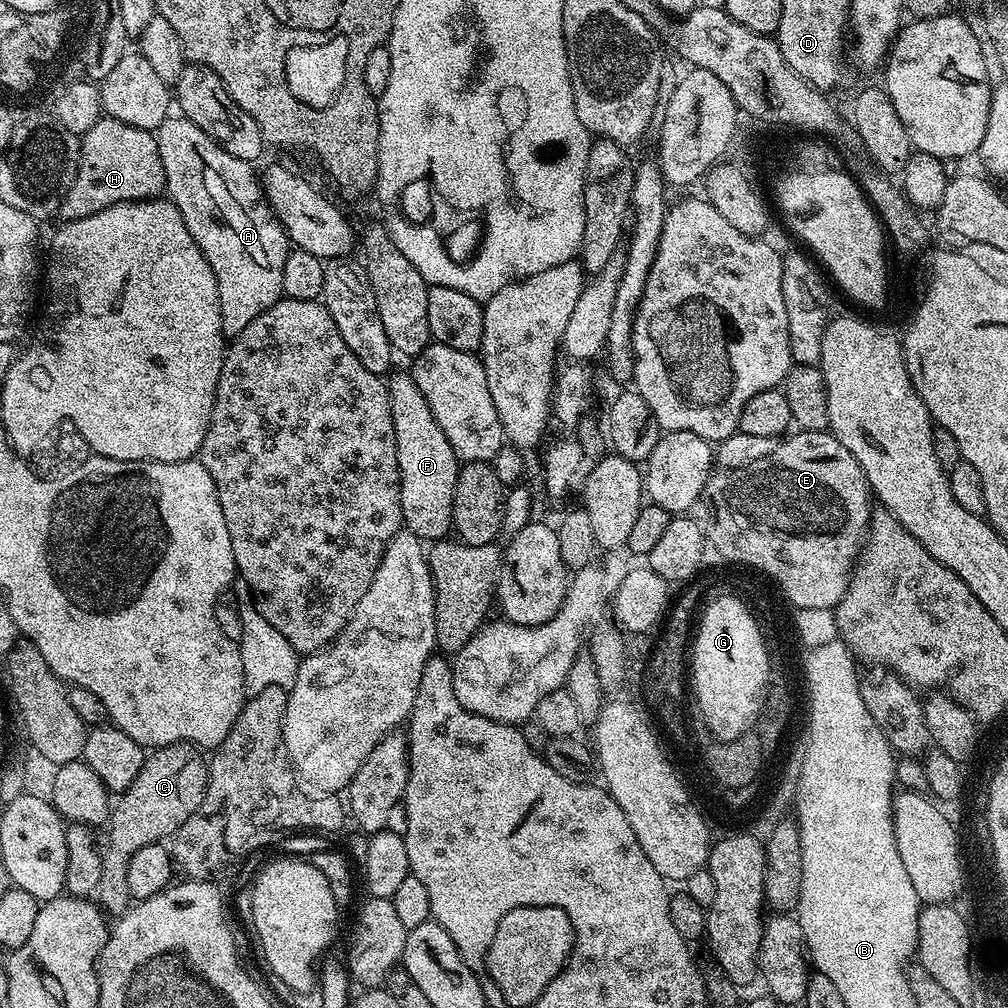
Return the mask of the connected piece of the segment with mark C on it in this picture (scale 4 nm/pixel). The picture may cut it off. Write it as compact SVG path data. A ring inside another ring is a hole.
M191 744L157 748L145 757L142 770L130 787L117 797L106 825L108 840L102 854L101 881L94 893L101 911L109 917L120 917L130 906L132 899L127 885L130 858L143 846L173 837L201 805L208 785L208 764L202 756Z

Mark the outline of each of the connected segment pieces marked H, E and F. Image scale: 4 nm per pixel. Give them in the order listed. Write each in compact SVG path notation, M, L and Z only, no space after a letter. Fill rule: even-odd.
M101 115L90 130L80 137L80 157L78 170L70 190L64 195L58 213L61 221L90 218L90 214L98 214L98 210L106 210L115 204L131 200L151 200L165 191L166 170L162 170L162 154L158 154L158 142L149 129L130 126L126 122L118 122L112 116Z
M793 431L766 458L758 458L750 466L713 471L706 492L715 517L713 529L723 553L736 560L760 564L779 576L788 596L798 606L835 609L848 589L852 565L866 539L874 504L862 466L858 466L854 454L831 431Z
M393 371L386 383L390 414L394 418L394 442L398 450L403 527L422 542L440 541L453 531L454 486L461 461L457 460L450 442L446 442L446 434L442 434L442 426L438 426L438 418L434 418L411 374Z

